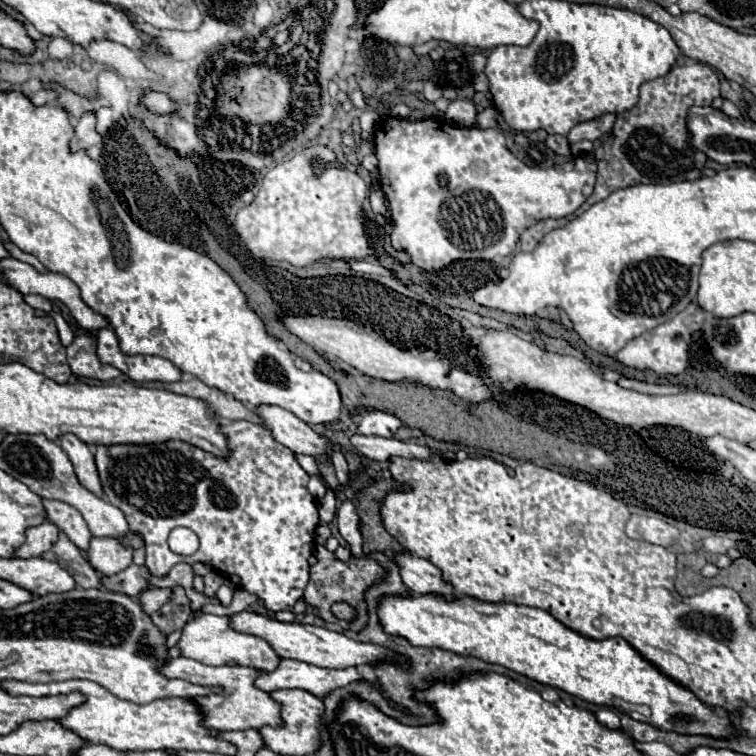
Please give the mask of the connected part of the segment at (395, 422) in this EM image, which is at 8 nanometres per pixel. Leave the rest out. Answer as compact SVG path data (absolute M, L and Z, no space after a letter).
M366 411L362 421L356 425L356 433L362 435L378 435L378 437L394 437L396 429L402 427L402 421L386 411Z

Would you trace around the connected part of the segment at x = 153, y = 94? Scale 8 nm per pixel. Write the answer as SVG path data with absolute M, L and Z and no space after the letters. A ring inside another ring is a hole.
M146 91L142 97L142 103L154 113L174 113L178 109L164 93L158 93L158 91Z

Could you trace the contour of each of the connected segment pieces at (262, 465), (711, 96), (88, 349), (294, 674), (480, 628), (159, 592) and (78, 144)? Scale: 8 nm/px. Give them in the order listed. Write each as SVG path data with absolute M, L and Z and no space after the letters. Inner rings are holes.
M232 421L232 423L220 425L220 429L222 429L222 433L228 441L228 455L226 457L214 457L212 453L202 451L202 449L198 449L198 447L186 443L186 441L164 441L164 443L154 443L154 445L98 445L96 447L96 465L98 465L98 473L100 473L100 481L102 481L106 501L110 501L118 509L122 509L130 527L144 535L144 539L146 539L146 567L150 569L152 575L160 577L160 575L168 573L176 563L190 563L192 565L196 561L204 561L204 563L210 563L220 573L240 575L242 587L246 591L258 595L266 603L266 609L270 609L272 613L292 611L294 603L298 599L302 599L302 593L308 585L308 557L312 555L314 531L318 527L318 503L306 487L310 475L298 465L298 461L294 459L294 453L290 449L286 449L284 445L280 445L278 441L274 441L272 435L266 429L262 429L262 425L256 425L256 423L250 423L250 421ZM174 527L188 527L200 537L200 549L194 555L184 557L184 555L176 555L176 553L170 551L168 533Z
M700 63L674 67L664 77L644 83L640 87L638 105L620 113L614 123L610 137L610 153L614 165L598 165L594 193L580 207L580 211L606 199L612 191L622 187L698 179L700 163L704 169L706 155L692 147L686 127L686 115L692 105L710 105L716 97L720 97L720 81L710 67ZM632 161L638 161L638 167Z
M88 335L76 337L68 347L66 347L66 359L74 375L84 375L92 379L102 379L102 381L112 381L118 375L122 375L118 369L112 365L104 365L96 357L96 341Z
M280 659L278 669L260 671L254 685L262 691L274 689L304 689L316 697L324 697L336 687L344 687L360 679L358 669L322 669L316 665L306 665L304 661Z
M428 593L406 597L384 595L380 597L376 613L378 623L388 635L400 635L410 645L438 647L458 655L480 657L538 683L558 687L588 703L618 709L662 731L712 737L738 735L728 715L704 705L690 689L660 673L622 637L604 641L582 637L544 609L504 601L488 603L476 597L456 597L448 601L438 593Z
M148 587L140 593L140 605L144 609L146 615L158 611L162 607L162 603L166 603L170 597L170 589L156 589L156 587Z
M88 111L80 117L80 121L76 125L74 137L70 141L70 149L78 151L78 149L88 149L92 145L100 145L100 143L102 143L102 137L96 131L96 115L92 111Z

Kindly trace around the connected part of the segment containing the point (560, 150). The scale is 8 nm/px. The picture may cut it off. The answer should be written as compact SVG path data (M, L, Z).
M548 135L546 145L548 145L554 153L558 153L558 155L570 155L570 143L568 143L568 139L562 137L562 135Z

